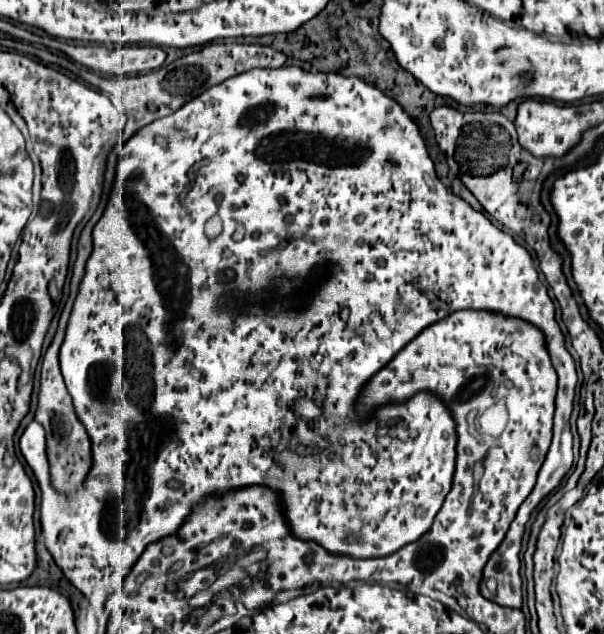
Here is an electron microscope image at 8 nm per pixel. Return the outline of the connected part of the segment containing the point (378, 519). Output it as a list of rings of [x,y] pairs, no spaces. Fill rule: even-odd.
[[[283,66],[283,68],[277,68],[277,70],[265,70],[265,68],[257,68],[257,70],[249,70],[249,72],[245,72],[245,74],[237,74],[237,78],[229,78],[229,80],[225,80],[225,82],[223,82],[223,84],[221,84],[221,86],[213,86],[213,90],[207,90],[207,92],[205,92],[205,94],[201,94],[201,96],[197,96],[197,98],[193,98],[193,100],[191,100],[191,102],[187,102],[187,104],[185,104],[185,106],[183,106],[183,108],[181,108],[181,110],[177,110],[177,112],[173,112],[173,114],[171,114],[171,116],[169,116],[169,118],[161,118],[161,120],[157,120],[157,122],[151,122],[151,124],[149,124],[149,126],[145,126],[145,128],[141,128],[141,130],[139,130],[139,132],[137,132],[137,134],[135,134],[135,136],[133,136],[133,138],[129,138],[129,140],[127,140],[127,142],[125,142],[125,144],[123,144],[123,150],[121,150],[121,162],[119,162],[119,170],[117,170],[117,184],[115,184],[115,188],[113,188],[113,194],[111,194],[111,200],[109,200],[109,204],[107,204],[107,208],[105,208],[105,212],[103,212],[103,216],[101,216],[101,220],[99,220],[99,222],[97,222],[97,224],[95,224],[95,228],[93,228],[93,254],[91,254],[91,258],[89,258],[89,262],[87,262],[87,268],[85,268],[85,276],[83,276],[83,282],[81,282],[81,290],[79,290],[79,296],[77,296],[77,302],[75,302],[75,306],[73,306],[73,312],[71,312],[71,318],[69,318],[69,326],[67,326],[67,334],[65,334],[65,342],[63,342],[63,346],[61,346],[61,354],[59,354],[59,360],[61,360],[61,364],[63,364],[63,380],[65,380],[65,384],[67,384],[67,388],[69,388],[69,394],[71,394],[71,398],[73,398],[73,406],[75,406],[75,412],[77,412],[77,414],[79,414],[79,420],[81,420],[81,422],[83,422],[83,424],[85,424],[85,428],[87,428],[87,434],[89,434],[89,438],[91,438],[91,448],[93,448],[93,468],[91,468],[91,472],[89,472],[89,476],[87,476],[87,480],[85,480],[85,484],[83,484],[83,488],[81,488],[81,490],[79,490],[79,492],[77,492],[77,494],[75,494],[75,496],[73,496],[73,498],[65,498],[65,496],[61,496],[61,494],[57,494],[57,490],[53,490],[53,486],[51,486],[51,480],[49,480],[49,470],[47,470],[47,458],[45,458],[45,430],[44,430],[44,428],[43,428],[43,426],[41,426],[41,424],[39,424],[39,422],[35,422],[35,420],[33,420],[33,422],[31,422],[31,424],[29,424],[29,426],[27,426],[27,430],[25,430],[25,432],[23,432],[23,436],[21,436],[21,444],[19,444],[19,448],[21,448],[21,454],[23,454],[23,458],[25,458],[25,462],[27,462],[27,464],[29,464],[29,468],[31,468],[31,470],[33,470],[33,474],[35,474],[35,478],[37,478],[37,484],[39,484],[39,488],[41,488],[41,506],[39,506],[39,512],[41,512],[41,530],[43,530],[43,540],[45,540],[45,548],[47,548],[47,550],[49,550],[49,554],[51,554],[51,556],[53,556],[53,560],[55,560],[55,564],[57,564],[57,566],[59,566],[59,568],[61,568],[61,572],[63,572],[63,574],[65,574],[65,578],[67,578],[67,580],[69,580],[69,582],[71,582],[71,584],[73,584],[73,586],[75,586],[75,588],[77,588],[77,590],[79,590],[79,592],[83,592],[83,594],[85,594],[85,598],[87,598],[87,600],[91,600],[91,604],[93,604],[93,606],[95,606],[95,608],[97,608],[97,610],[103,610],[103,606],[105,606],[105,600],[107,600],[107,598],[109,598],[109,594],[113,594],[113,592],[115,592],[115,590],[117,590],[117,588],[119,588],[119,586],[121,586],[121,584],[123,584],[123,580],[125,580],[125,576],[127,576],[127,574],[129,574],[129,572],[131,572],[131,568],[133,568],[133,564],[135,564],[135,562],[137,562],[137,560],[139,560],[139,556],[141,556],[141,554],[143,554],[143,552],[145,552],[145,548],[147,548],[147,546],[149,546],[149,544],[151,544],[151,542],[159,542],[159,540],[163,540],[163,538],[167,538],[167,536],[173,536],[173,534],[175,534],[175,532],[177,532],[177,530],[179,530],[179,528],[181,528],[181,526],[183,526],[183,524],[185,524],[185,520],[187,520],[187,518],[189,518],[189,514],[191,514],[191,512],[193,512],[193,508],[195,508],[195,504],[199,504],[199,502],[201,502],[201,500],[203,500],[203,498],[207,498],[207,496],[213,496],[213,494],[225,494],[225,492],[231,492],[231,490],[237,490],[237,488],[247,488],[247,486],[257,486],[257,484],[259,484],[259,486],[269,486],[269,488],[271,488],[271,490],[275,490],[275,492],[277,492],[277,494],[279,494],[279,496],[281,496],[281,506],[283,506],[283,514],[285,514],[285,518],[287,518],[287,524],[289,524],[289,530],[291,530],[291,534],[293,534],[293,536],[295,536],[295,538],[299,538],[299,540],[313,540],[313,542],[317,542],[317,544],[319,544],[319,546],[323,546],[323,548],[325,548],[325,550],[327,550],[327,552],[331,552],[331,554],[341,554],[341,556],[351,556],[351,558],[361,558],[361,560],[365,560],[365,558],[383,558],[383,556],[389,556],[389,554],[393,554],[393,552],[397,552],[397,550],[399,550],[399,548],[403,548],[403,546],[405,546],[405,544],[411,544],[411,542],[415,542],[415,540],[417,540],[417,538],[421,538],[421,536],[423,536],[423,534],[425,534],[425,532],[427,532],[427,530],[429,530],[429,528],[431,528],[431,524],[433,524],[433,518],[435,518],[435,514],[437,514],[437,512],[439,512],[439,508],[441,508],[441,507],[442,507],[442,505],[443,505],[443,500],[445,500],[445,496],[447,496],[447,494],[449,494],[449,490],[451,490],[451,482],[453,482],[453,472],[455,472],[455,456],[457,456],[457,452],[455,452],[455,446],[457,446],[457,432],[455,432],[455,420],[453,420],[453,416],[451,416],[451,410],[447,410],[447,406],[445,406],[445,402],[441,402],[441,398],[437,398],[437,394],[433,394],[433,392],[419,392],[419,394],[413,394],[413,398],[409,398],[409,400],[405,400],[405,402],[391,402],[391,404],[383,404],[383,406],[379,406],[379,408],[375,408],[375,410],[373,410],[373,414],[369,414],[369,418],[365,418],[365,420],[363,420],[363,418],[361,418],[361,416],[359,416],[359,414],[357,414],[357,412],[355,412],[355,402],[357,402],[357,398],[359,398],[359,396],[361,396],[361,390],[363,390],[363,388],[365,388],[365,384],[367,384],[367,382],[369,382],[369,380],[371,380],[371,378],[373,378],[373,376],[375,376],[375,374],[377,374],[377,372],[379,372],[379,370],[381,370],[381,368],[383,368],[383,366],[387,366],[387,364],[389,364],[389,362],[391,362],[391,360],[393,360],[393,356],[395,356],[395,354],[397,354],[397,352],[399,352],[399,350],[403,350],[403,348],[405,348],[405,346],[407,346],[407,344],[409,344],[409,342],[411,342],[411,340],[413,340],[413,338],[415,338],[415,336],[419,336],[419,334],[421,334],[421,332],[423,332],[423,330],[425,330],[425,328],[427,328],[427,326],[431,326],[431,324],[435,324],[435,322],[439,322],[439,320],[443,320],[443,318],[445,318],[445,316],[447,316],[447,314],[453,314],[453,312],[457,312],[457,310],[485,310],[485,312],[493,312],[493,314],[503,314],[503,316],[511,316],[511,318],[521,318],[521,320],[525,320],[525,322],[529,322],[529,324],[533,324],[533,326],[535,326],[535,328],[539,328],[539,330],[541,330],[541,332],[543,332],[543,338],[545,338],[545,346],[547,346],[547,350],[549,350],[549,356],[551,356],[551,362],[553,362],[553,368],[555,368],[555,372],[557,372],[557,376],[559,376],[559,390],[557,390],[557,416],[555,416],[555,428],[553,428],[553,442],[551,442],[551,448],[549,448],[549,454],[547,454],[547,458],[545,458],[545,462],[543,462],[543,466],[541,466],[541,470],[539,470],[539,478],[537,478],[537,484],[535,484],[535,488],[533,488],[533,492],[531,492],[531,494],[529,494],[529,498],[527,498],[527,500],[525,500],[525,502],[523,502],[523,504],[521,504],[521,508],[519,508],[519,512],[517,512],[517,516],[515,516],[515,520],[513,520],[513,524],[511,524],[511,528],[509,528],[509,532],[507,532],[507,536],[505,536],[505,540],[503,540],[503,542],[501,542],[501,546],[499,546],[499,548],[497,548],[497,550],[495,550],[495,552],[493,552],[493,554],[491,554],[491,558],[489,558],[489,562],[487,562],[487,564],[485,564],[485,570],[483,570],[483,582],[487,582],[487,580],[489,580],[489,578],[495,578],[495,580],[497,580],[497,584],[499,584],[499,586],[497,586],[497,594],[495,594],[495,596],[491,596],[491,600],[493,600],[493,602],[495,602],[495,604],[499,604],[499,606],[503,606],[503,608],[521,608],[521,576],[519,576],[519,568],[521,568],[521,560],[519,560],[519,552],[521,552],[521,538],[523,538],[523,532],[525,532],[525,522],[527,522],[527,520],[529,520],[529,518],[531,518],[531,512],[533,512],[533,510],[535,510],[535,506],[537,506],[537,504],[539,504],[539,502],[541,502],[541,500],[543,500],[543,498],[545,498],[545,496],[547,496],[547,494],[549,494],[549,492],[551,492],[551,490],[555,490],[555,488],[557,488],[557,486],[559,486],[559,482],[561,482],[561,480],[563,480],[563,476],[565,476],[565,474],[567,474],[567,470],[569,470],[569,468],[571,468],[571,464],[573,464],[573,452],[571,452],[571,446],[573,446],[573,436],[571,436],[571,430],[569,430],[569,416],[571,416],[571,410],[573,410],[573,396],[575,396],[575,384],[577,384],[577,372],[575,372],[575,362],[573,362],[573,358],[571,358],[571,356],[569,356],[569,352],[567,352],[567,350],[565,350],[565,336],[563,336],[563,332],[561,332],[561,330],[559,330],[559,324],[557,324],[557,322],[555,322],[555,308],[553,308],[553,302],[551,302],[551,300],[549,300],[549,294],[547,294],[547,288],[545,288],[545,286],[543,286],[543,284],[541,284],[541,280],[539,280],[539,272],[537,272],[537,268],[535,268],[535,264],[533,264],[533,260],[531,260],[531,254],[529,254],[529,252],[527,252],[527,250],[525,250],[525,248],[523,248],[523,246],[519,246],[519,244],[517,244],[517,242],[515,242],[515,240],[513,240],[513,236],[511,236],[511,234],[507,234],[507,232],[503,232],[503,230],[499,230],[499,228],[497,228],[497,226],[493,226],[493,224],[491,224],[491,220],[489,220],[489,218],[487,218],[487,216],[485,216],[485,214],[481,214],[481,212],[477,212],[477,210],[473,210],[473,208],[471,208],[471,206],[469,206],[469,204],[467,204],[467,202],[465,202],[465,200],[461,200],[461,198],[459,198],[459,196],[455,196],[455,194],[453,194],[453,192],[451,192],[451,190],[447,190],[447,188],[445,188],[445,184],[443,184],[443,182],[441,182],[441,180],[439,180],[439,178],[437,178],[437,174],[435,174],[435,168],[433,168],[433,160],[431,160],[431,158],[429,158],[429,154],[427,154],[427,148],[425,148],[425,142],[423,142],[423,138],[421,138],[421,132],[419,132],[419,126],[417,126],[417,124],[415,124],[415,122],[413,122],[413,120],[411,120],[411,116],[409,116],[409,114],[407,114],[407,112],[405,112],[405,110],[403,110],[403,108],[401,108],[401,106],[399,106],[399,104],[397,104],[397,102],[395,102],[395,100],[393,100],[393,98],[389,98],[389,96],[385,96],[385,94],[383,94],[383,92],[381,92],[381,90],[379,90],[379,88],[377,88],[377,86],[373,86],[373,84],[367,84],[367,82],[365,82],[365,80],[361,80],[361,78],[355,78],[355,76],[349,76],[349,78],[347,78],[347,76],[343,76],[343,74],[337,74],[337,72],[307,72],[307,70],[303,70],[303,68],[297,68],[297,66],[287,66],[287,68],[285,68],[285,66]],[[191,168],[197,168],[197,170],[199,170],[199,172],[197,172],[197,176],[195,176],[195,180],[191,180],[191,178],[189,178],[189,172],[191,172]],[[213,216],[219,216],[219,218],[221,218],[221,222],[223,222],[223,232],[221,232],[221,234],[219,234],[219,236],[217,236],[217,238],[213,238],[213,240],[211,240],[211,238],[207,238],[207,234],[205,234],[205,224],[207,224],[207,220],[209,220],[209,218],[213,218]],[[239,224],[241,224],[241,226],[243,226],[243,228],[245,228],[245,234],[243,234],[243,238],[241,238],[241,240],[235,240],[235,230],[237,230],[237,226],[239,226]],[[315,268],[321,268],[321,270],[323,270],[323,268],[325,268],[325,270],[327,270],[327,272],[329,272],[329,280],[327,280],[327,282],[321,282],[321,284],[311,284],[311,282],[309,282],[309,278],[311,278],[311,274],[313,274],[313,270],[315,270]],[[227,270],[231,270],[231,272],[235,272],[235,278],[233,278],[233,282],[229,282],[229,284],[221,284],[221,278],[219,278],[219,274],[221,274],[221,272],[227,272]],[[307,288],[311,288],[311,296],[309,296],[309,298],[307,298],[307,300],[305,300],[305,304],[303,304],[303,308],[291,308],[291,306],[285,306],[285,304],[281,304],[281,302],[277,302],[277,308],[273,308],[273,310],[263,310],[263,306],[265,306],[265,302],[267,302],[267,300],[285,300],[285,298],[293,298],[293,296],[297,296],[297,294],[299,294],[299,292],[301,292],[301,290],[307,290]],[[229,296],[233,296],[233,298],[241,298],[241,308],[239,308],[239,310],[233,310],[233,308],[229,308],[229,306],[227,306],[227,298],[229,298]],[[293,400],[294,400],[294,403],[293,403],[293,404],[292,404],[292,409],[293,409],[293,412],[294,412],[294,414],[295,414],[295,415],[296,415],[296,417],[297,417],[297,419],[298,419],[298,423],[297,423],[297,425],[296,425],[296,427],[295,427],[295,428],[294,428],[294,430],[293,430],[293,434],[294,434],[294,435],[293,435],[293,438],[292,438],[292,439],[291,439],[291,440],[290,440],[290,441],[289,441],[289,442],[287,442],[287,441],[286,441],[286,440],[289,440],[289,438],[291,438],[291,432],[289,432],[289,430],[291,430],[291,428],[293,428],[293,426],[295,426],[295,416],[293,416],[293,412],[291,412],[291,408],[289,408],[289,404],[291,404],[291,402],[293,402]],[[321,410],[323,410],[323,418],[319,418],[319,420],[313,420],[313,422],[309,422],[309,426],[311,426],[311,430],[313,430],[313,432],[317,432],[317,434],[315,434],[315,433],[313,433],[313,432],[311,432],[311,431],[310,431],[310,429],[309,429],[309,428],[308,428],[308,425],[307,425],[307,423],[306,423],[306,419],[310,419],[310,418],[312,418],[312,417],[313,417],[313,415],[314,415],[314,414],[312,414],[312,413],[315,413],[315,415],[317,415],[317,416],[318,416],[318,415],[319,415],[319,417],[320,417],[320,416],[321,416],[321,415],[322,415],[322,411],[321,411]],[[319,434],[335,434],[335,438],[333,438],[333,440],[331,440],[331,442],[333,442],[333,446],[331,446],[331,448],[327,448],[327,447],[328,447],[328,446],[329,446],[329,445],[330,445],[330,441],[329,441],[329,440],[328,440],[328,439],[327,439],[327,438],[324,438],[324,437],[322,437],[322,436],[320,436],[320,435],[319,435]],[[287,444],[288,444],[288,445],[289,445],[289,446],[290,446],[290,449],[291,449],[291,450],[293,450],[293,451],[296,451],[296,452],[297,452],[297,453],[298,453],[298,454],[305,454],[305,455],[310,455],[310,456],[311,456],[311,455],[314,455],[314,454],[320,454],[320,453],[322,453],[322,452],[323,452],[323,451],[324,451],[324,450],[325,450],[325,449],[326,449],[326,448],[327,448],[327,450],[325,450],[325,452],[323,452],[323,454],[321,454],[321,456],[315,456],[315,458],[309,458],[309,456],[299,456],[299,464],[297,464],[297,468],[295,468],[295,470],[289,470],[289,474],[287,474],[287,480],[271,480],[271,474],[273,474],[273,472],[275,472],[275,466],[273,466],[273,458],[271,458],[271,456],[263,456],[263,448],[265,448],[265,446],[277,446],[277,447],[276,447],[276,448],[275,448],[275,449],[272,449],[272,448],[270,448],[270,447],[269,447],[269,448],[266,448],[266,449],[265,449],[265,450],[264,450],[264,454],[265,454],[265,455],[268,455],[268,454],[269,454],[269,453],[270,453],[270,452],[272,452],[272,451],[274,451],[274,452],[275,452],[275,453],[279,453],[279,452],[282,452],[282,451],[283,451],[283,450],[284,450],[284,449],[285,449],[285,448],[286,448],[286,446],[287,446]],[[387,484],[389,484],[389,486],[397,486],[397,490],[401,490],[401,494],[409,494],[409,498],[413,498],[413,506],[411,506],[411,510],[409,510],[409,506],[401,506],[401,504],[403,504],[403,500],[399,500],[399,502],[397,502],[397,506],[395,506],[395,496],[393,496],[393,490],[391,490],[391,488],[389,488],[389,486],[387,486]],[[373,490],[385,490],[385,496],[381,496],[381,498],[385,498],[385,500],[375,500],[375,502],[373,502]],[[353,534],[355,534],[355,536],[359,536],[359,540],[357,540],[357,542],[351,542],[351,544],[347,544],[347,542],[345,542],[345,538],[347,538],[347,536],[353,536]]]

